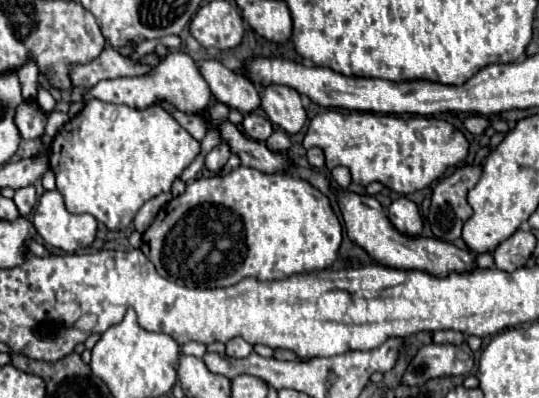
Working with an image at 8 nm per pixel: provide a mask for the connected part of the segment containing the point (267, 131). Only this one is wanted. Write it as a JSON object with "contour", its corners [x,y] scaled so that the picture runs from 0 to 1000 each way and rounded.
{"contour":[[[466,281],[455,291],[451,302],[451,327],[462,347],[469,352],[481,352],[481,357],[492,357],[503,337],[506,337],[506,317],[503,307],[488,291],[488,286],[477,286],[477,281]]]}

